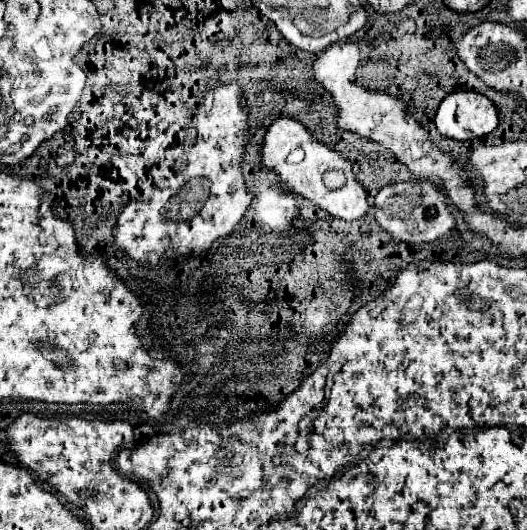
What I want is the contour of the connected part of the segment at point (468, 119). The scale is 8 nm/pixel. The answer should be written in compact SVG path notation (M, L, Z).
M478 92L448 94L436 110L436 128L454 140L482 138L498 126L498 112L492 100Z

